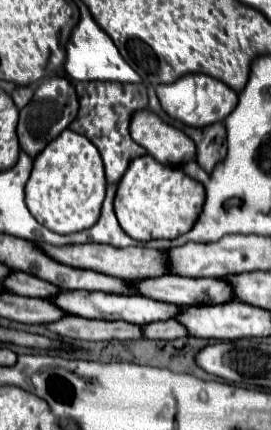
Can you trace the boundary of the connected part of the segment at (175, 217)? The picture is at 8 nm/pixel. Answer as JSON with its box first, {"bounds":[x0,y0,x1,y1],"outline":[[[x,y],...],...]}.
{"bounds":[114,155,204,241],"outline":[[[142,155],[130,163],[122,175],[114,199],[120,227],[136,241],[174,239],[192,229],[204,203],[204,187],[188,177],[180,167],[158,163],[152,155]]]}

